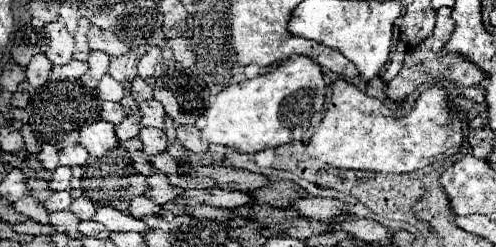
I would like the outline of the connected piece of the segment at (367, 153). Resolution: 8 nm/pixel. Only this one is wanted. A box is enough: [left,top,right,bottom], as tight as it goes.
[307,79,463,173]

